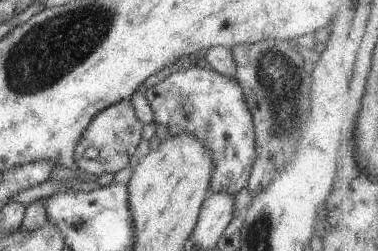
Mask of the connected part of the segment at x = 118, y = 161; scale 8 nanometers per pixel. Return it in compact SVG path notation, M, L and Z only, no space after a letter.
M129 98L119 100L97 112L74 147L73 157L76 168L86 174L95 175L104 172L114 174L121 168L126 168L130 156L134 154L134 148L140 142L142 126L140 120L134 116Z

